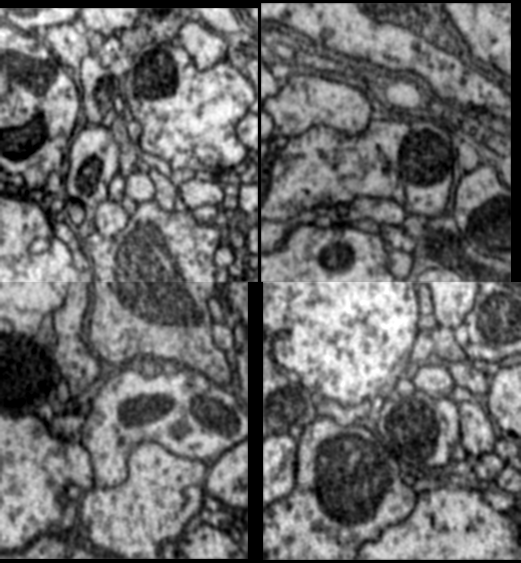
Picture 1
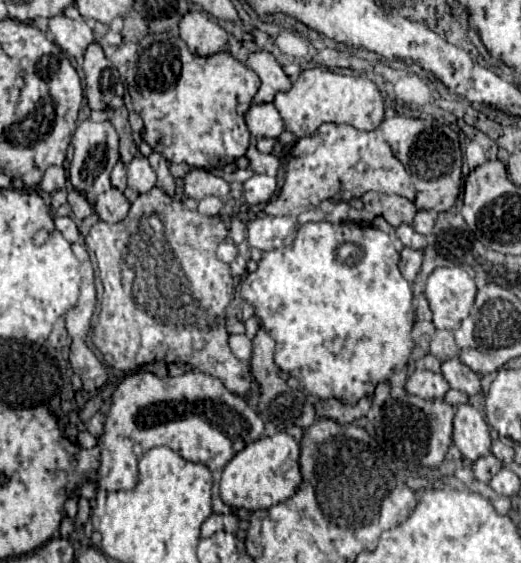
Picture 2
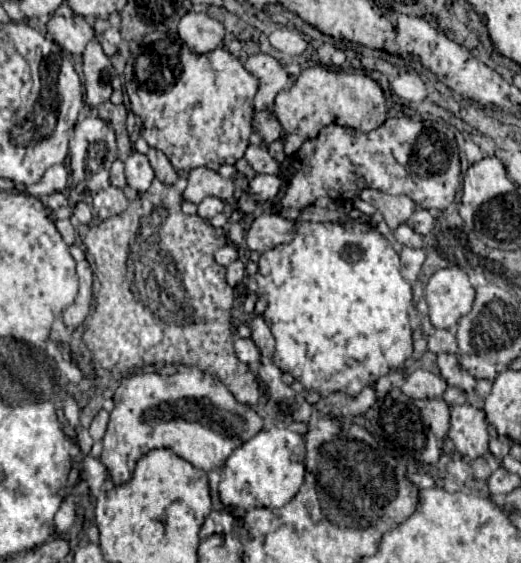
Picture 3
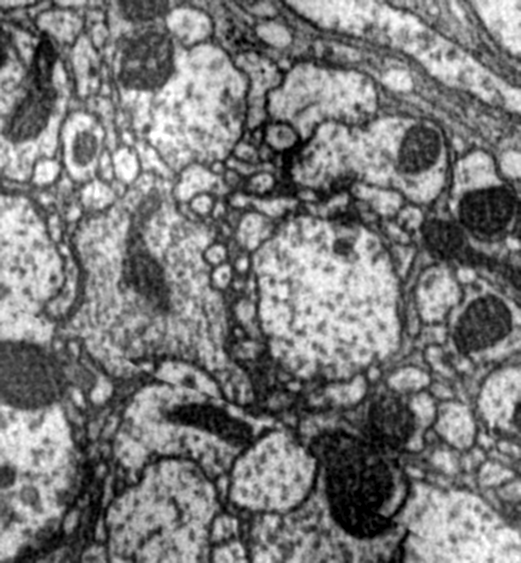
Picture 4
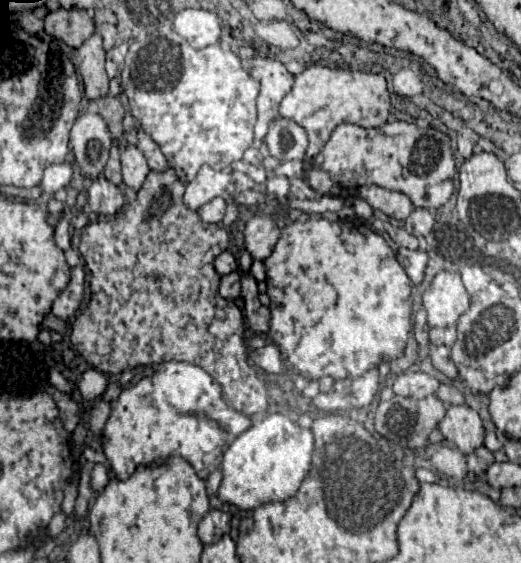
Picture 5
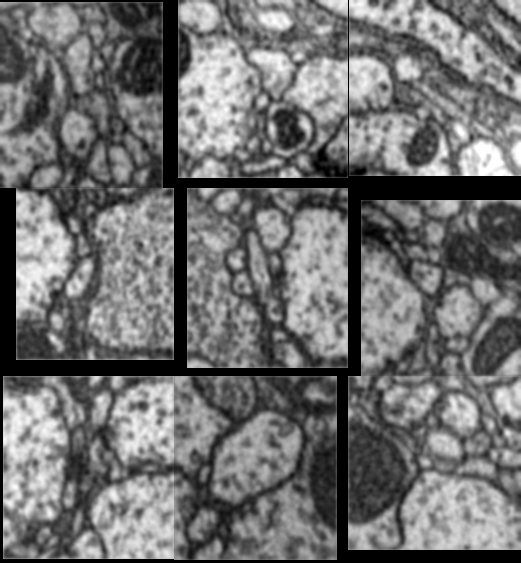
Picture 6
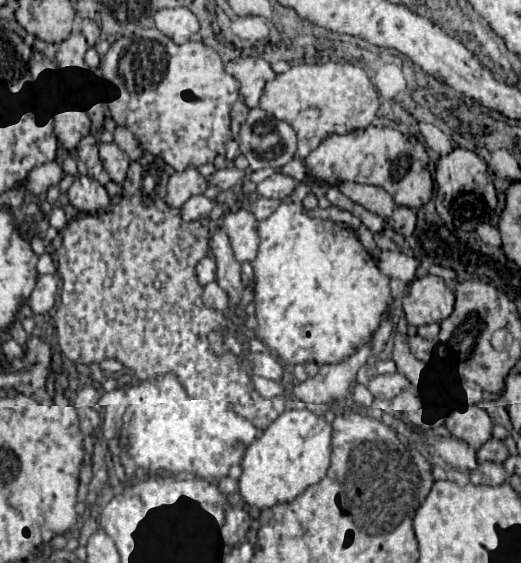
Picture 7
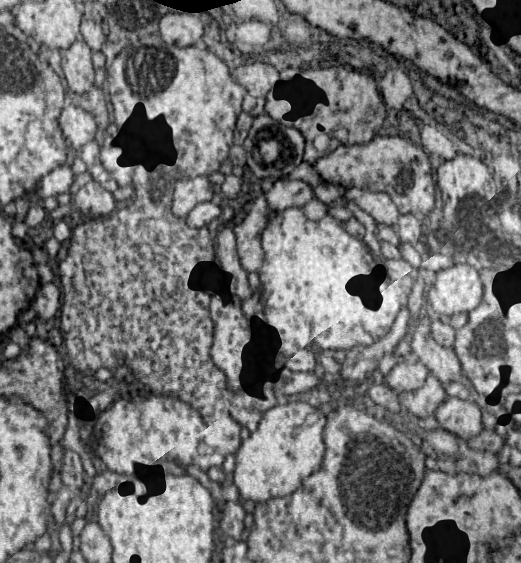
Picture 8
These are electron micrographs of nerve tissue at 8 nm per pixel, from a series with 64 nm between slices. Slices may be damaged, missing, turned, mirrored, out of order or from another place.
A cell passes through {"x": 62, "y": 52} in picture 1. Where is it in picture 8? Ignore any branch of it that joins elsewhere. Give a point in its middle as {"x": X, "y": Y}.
{"x": 56, "y": 23}

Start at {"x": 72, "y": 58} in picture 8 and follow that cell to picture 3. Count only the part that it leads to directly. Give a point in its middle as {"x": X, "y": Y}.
{"x": 97, "y": 68}

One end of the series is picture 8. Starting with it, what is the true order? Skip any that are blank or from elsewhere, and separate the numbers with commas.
8, 7, 6, 5, 4, 3, 2, 1

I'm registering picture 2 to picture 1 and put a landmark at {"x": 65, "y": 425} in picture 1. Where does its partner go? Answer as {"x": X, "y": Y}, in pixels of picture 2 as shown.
{"x": 78, "y": 430}

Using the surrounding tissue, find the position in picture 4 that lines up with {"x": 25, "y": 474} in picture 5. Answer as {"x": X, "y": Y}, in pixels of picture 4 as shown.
{"x": 35, "y": 479}

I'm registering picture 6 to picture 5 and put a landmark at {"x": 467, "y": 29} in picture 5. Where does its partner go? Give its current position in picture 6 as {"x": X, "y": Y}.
{"x": 468, "y": 16}

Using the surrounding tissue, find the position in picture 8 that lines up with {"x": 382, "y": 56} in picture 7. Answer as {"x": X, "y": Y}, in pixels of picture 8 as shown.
{"x": 389, "y": 63}

